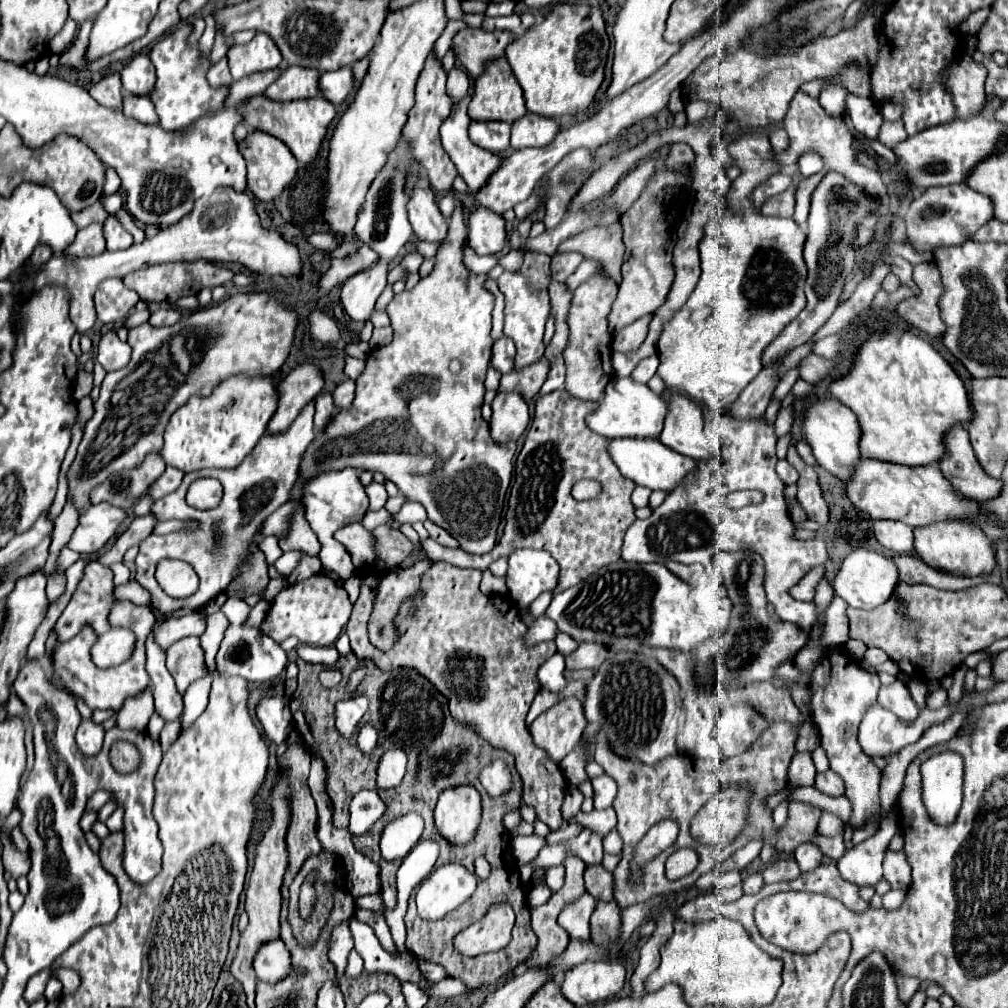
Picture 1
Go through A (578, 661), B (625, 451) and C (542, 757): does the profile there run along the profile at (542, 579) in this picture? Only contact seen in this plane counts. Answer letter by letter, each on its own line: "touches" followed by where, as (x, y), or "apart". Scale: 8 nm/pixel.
A: apart
B: apart
C: touches (513, 600)

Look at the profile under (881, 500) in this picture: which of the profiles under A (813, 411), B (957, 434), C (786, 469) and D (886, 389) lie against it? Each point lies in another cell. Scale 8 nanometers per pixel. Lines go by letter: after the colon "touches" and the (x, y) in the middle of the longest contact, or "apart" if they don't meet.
A: touches (852, 468)
B: touches (952, 485)
C: apart
D: touches (896, 463)

